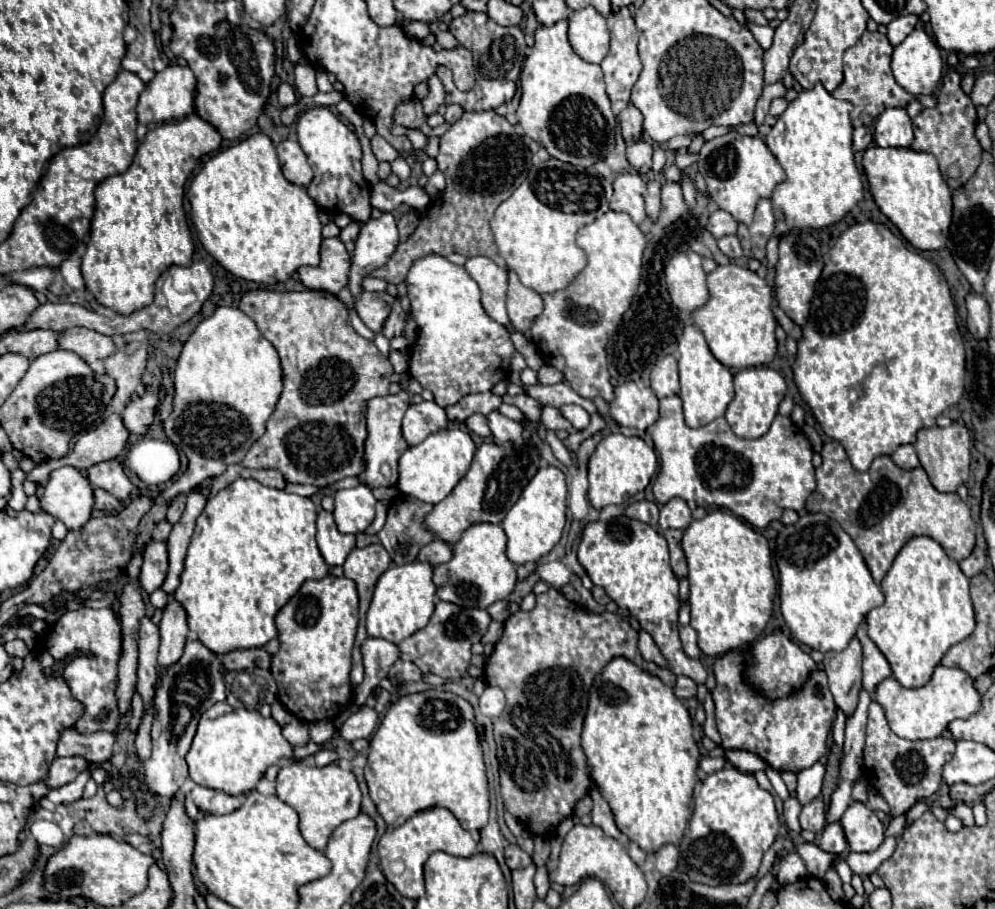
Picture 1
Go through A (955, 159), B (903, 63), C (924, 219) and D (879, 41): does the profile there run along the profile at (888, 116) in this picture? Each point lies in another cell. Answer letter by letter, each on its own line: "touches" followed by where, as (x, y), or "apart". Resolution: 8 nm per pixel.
A: touches (912, 132)
B: apart
C: touches (890, 146)
D: touches (884, 110)

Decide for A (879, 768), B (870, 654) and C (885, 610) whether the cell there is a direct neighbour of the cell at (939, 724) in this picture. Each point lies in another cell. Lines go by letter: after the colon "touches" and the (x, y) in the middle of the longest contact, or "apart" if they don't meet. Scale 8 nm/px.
A: touches (897, 734)
B: touches (879, 682)
C: touches (914, 687)

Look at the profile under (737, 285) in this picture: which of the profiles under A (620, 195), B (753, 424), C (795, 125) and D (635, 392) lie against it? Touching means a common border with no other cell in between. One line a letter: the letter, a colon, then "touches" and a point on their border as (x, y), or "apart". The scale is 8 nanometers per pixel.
A: apart
B: touches (750, 367)
C: touches (767, 282)
D: apart

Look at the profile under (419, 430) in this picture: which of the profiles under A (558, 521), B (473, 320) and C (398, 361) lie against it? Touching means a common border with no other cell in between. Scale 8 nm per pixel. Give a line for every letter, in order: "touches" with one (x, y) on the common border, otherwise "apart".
A: apart
B: touches (439, 404)
C: apart

